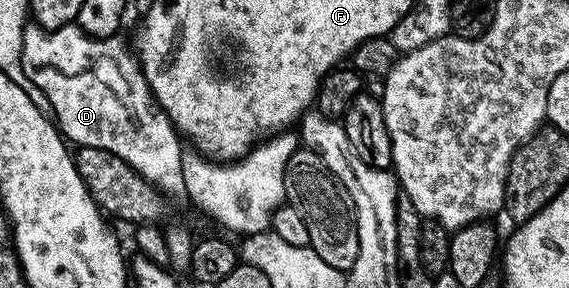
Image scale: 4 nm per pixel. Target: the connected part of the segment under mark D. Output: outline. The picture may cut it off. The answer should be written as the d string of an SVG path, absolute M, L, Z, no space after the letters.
M29 23L23 31L21 66L27 79L31 79L31 83L35 83L39 91L43 91L43 95L47 95L60 132L74 146L86 145L111 151L111 155L119 155L123 163L143 175L143 179L147 179L147 183L154 185L166 198L180 198L186 191L181 158L182 138L175 126L169 122L168 115L154 101L145 73L141 70L141 62L137 60L134 50L130 46L128 49L121 40L120 36L89 37L73 23L51 31L42 29L36 23Z

